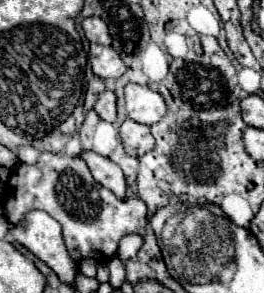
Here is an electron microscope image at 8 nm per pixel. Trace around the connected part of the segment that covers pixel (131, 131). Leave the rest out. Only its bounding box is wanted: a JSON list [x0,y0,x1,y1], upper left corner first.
[120,119,154,157]

